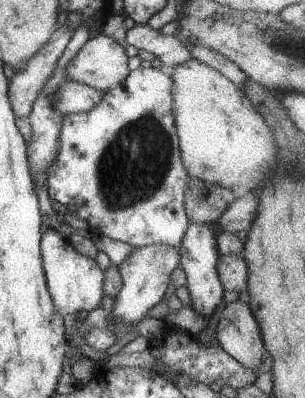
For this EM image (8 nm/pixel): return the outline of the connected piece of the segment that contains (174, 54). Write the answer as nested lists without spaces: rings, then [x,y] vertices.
[[[136,24],[133,28],[128,29],[125,40],[127,44],[138,49],[152,52],[165,67],[178,66],[193,57],[190,49],[182,45],[176,35],[164,36],[148,24]]]

